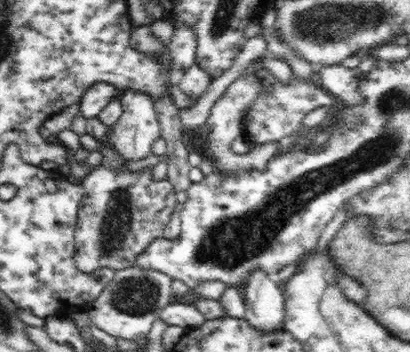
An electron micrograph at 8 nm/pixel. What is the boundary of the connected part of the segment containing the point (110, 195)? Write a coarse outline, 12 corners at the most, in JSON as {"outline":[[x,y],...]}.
{"outline":[[98,117],[85,132],[105,145],[78,181],[74,262],[121,271],[171,220],[177,198],[151,170],[125,163]]}

